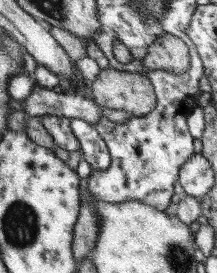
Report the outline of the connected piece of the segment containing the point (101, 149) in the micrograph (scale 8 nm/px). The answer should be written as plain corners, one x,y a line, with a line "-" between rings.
74,118
70,119
69,126
73,136
77,139
82,158
93,170
105,170
110,163
110,156
96,129
91,128
88,122

